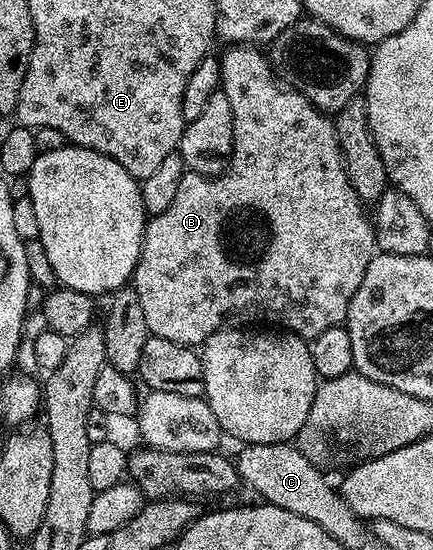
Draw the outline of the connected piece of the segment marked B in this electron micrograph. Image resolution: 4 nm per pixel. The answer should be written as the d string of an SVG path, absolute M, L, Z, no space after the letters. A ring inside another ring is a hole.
M237 44L227 51L225 56L219 57L220 86L226 98L230 98L230 110L234 110L232 159L219 176L199 176L196 172L185 171L182 182L178 182L178 194L174 194L170 210L162 210L162 214L151 217L144 227L140 261L132 274L131 283L138 299L142 301L142 314L146 317L149 333L158 338L170 338L170 342L200 346L210 338L210 334L229 326L275 326L303 336L310 342L315 336L322 334L322 330L341 327L347 321L350 298L354 298L354 290L362 286L366 266L370 266L372 257L378 252L376 226L373 217L364 213L365 201L354 190L348 171L344 168L344 155L333 117L315 108L301 92L286 90L272 71L269 57L265 53L263 56L259 47Z

